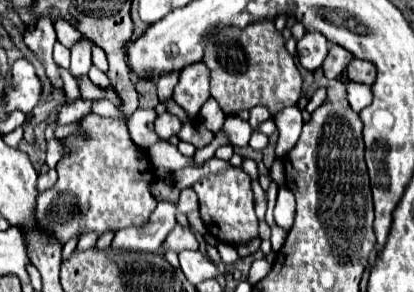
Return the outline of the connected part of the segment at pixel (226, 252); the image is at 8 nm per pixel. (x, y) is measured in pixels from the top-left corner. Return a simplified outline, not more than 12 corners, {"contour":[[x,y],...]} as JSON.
{"contour":[[220,243],[218,251],[226,265],[240,261],[236,247]]}

